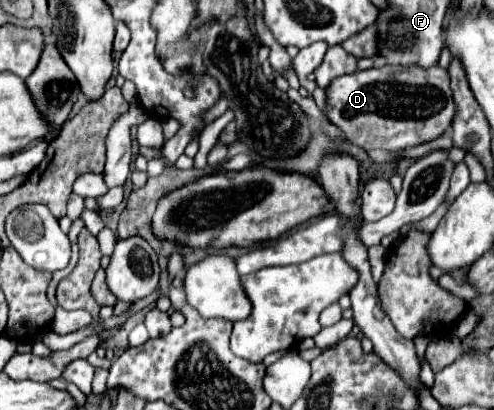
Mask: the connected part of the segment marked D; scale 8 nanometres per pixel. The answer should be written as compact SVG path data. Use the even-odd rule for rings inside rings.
M381 65L367 71L355 71L349 75L335 77L331 85L325 89L325 117L339 127L345 137L361 147L361 149L385 149L385 151L401 151L419 143L427 143L437 139L449 129L451 115L455 113L453 97L449 89L449 73L439 65L431 69L421 67L391 67Z

